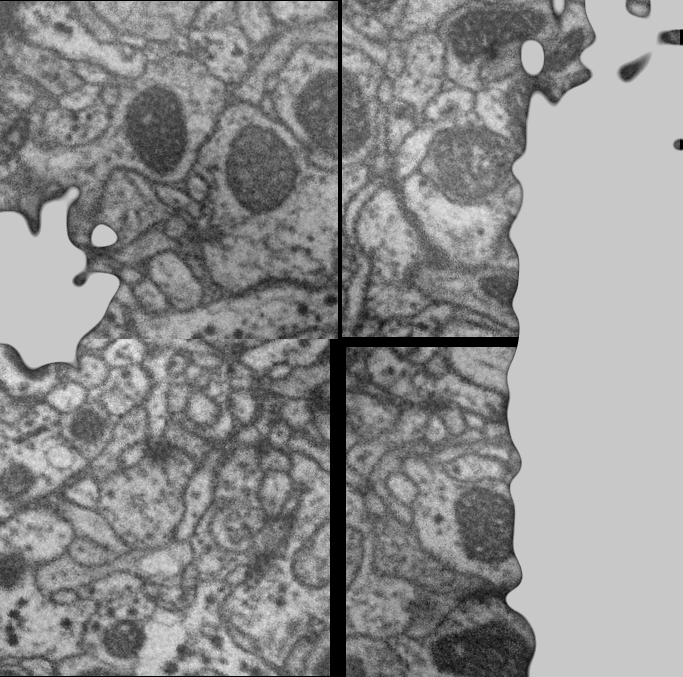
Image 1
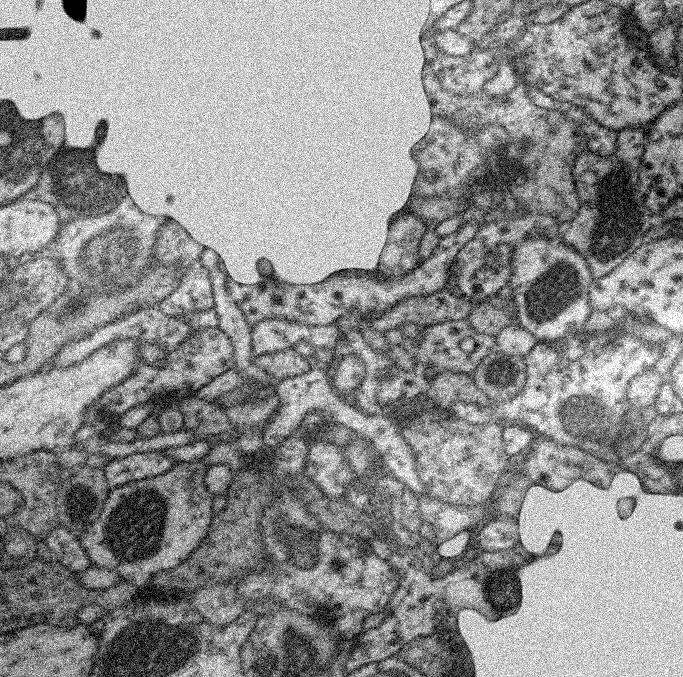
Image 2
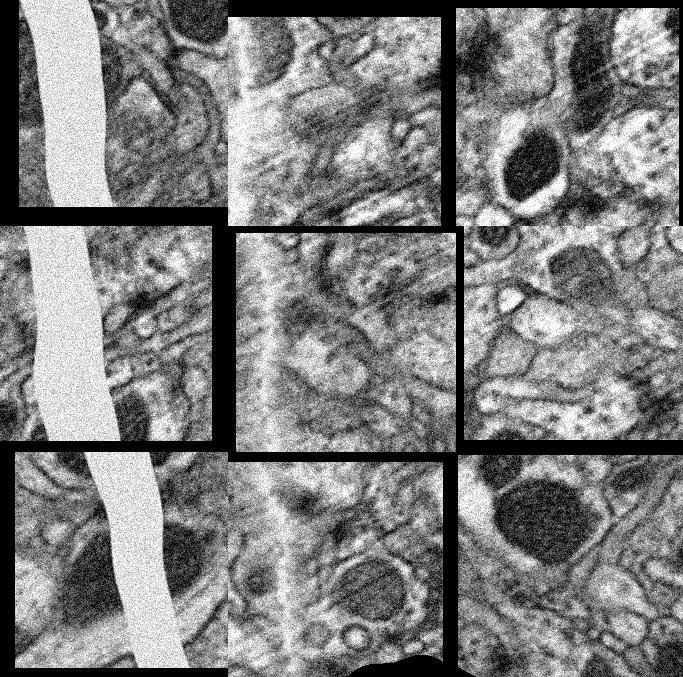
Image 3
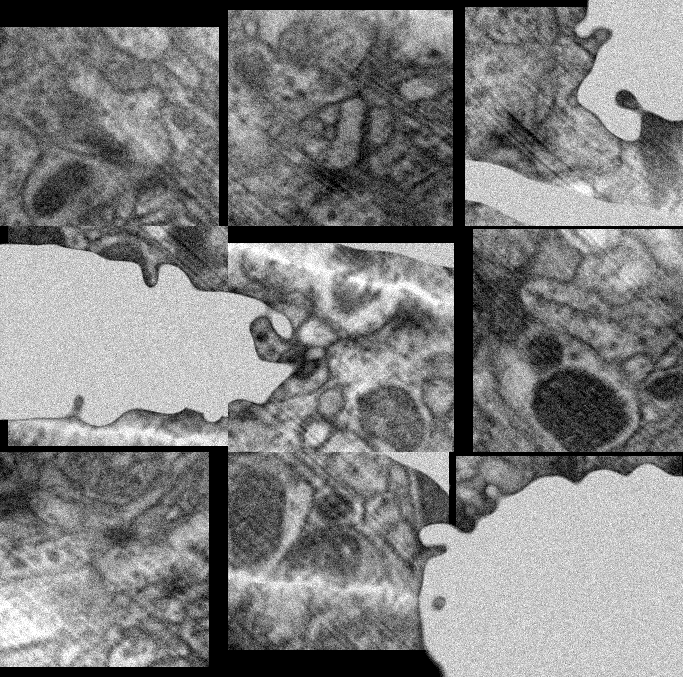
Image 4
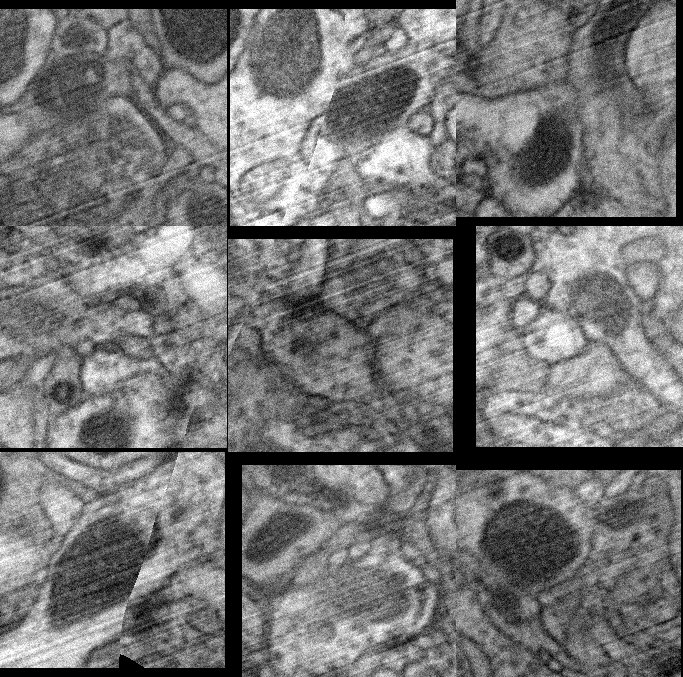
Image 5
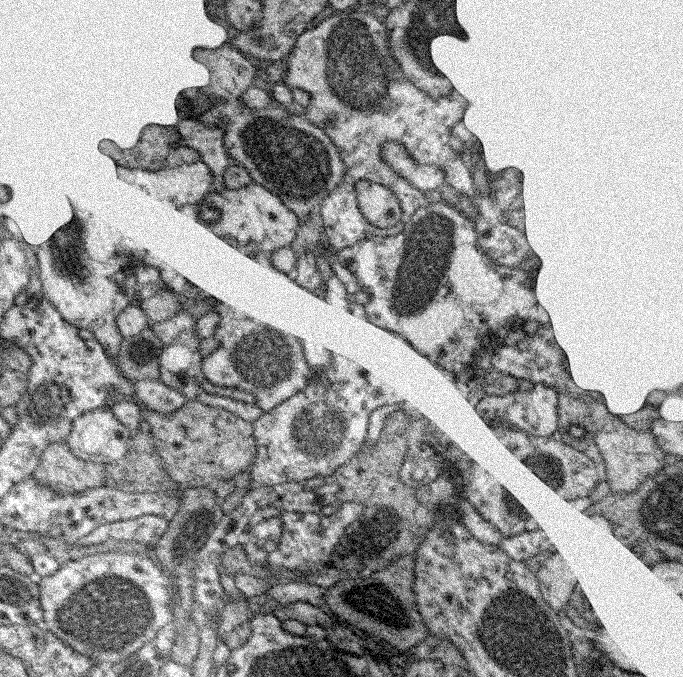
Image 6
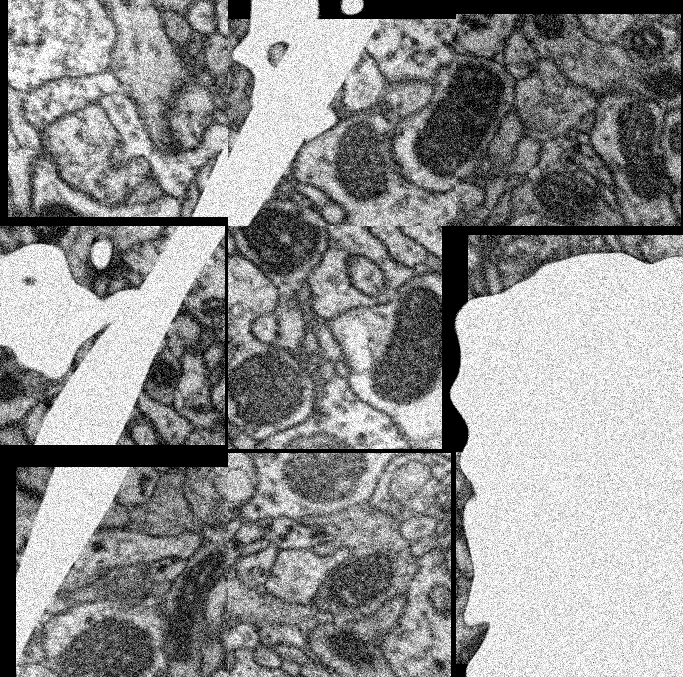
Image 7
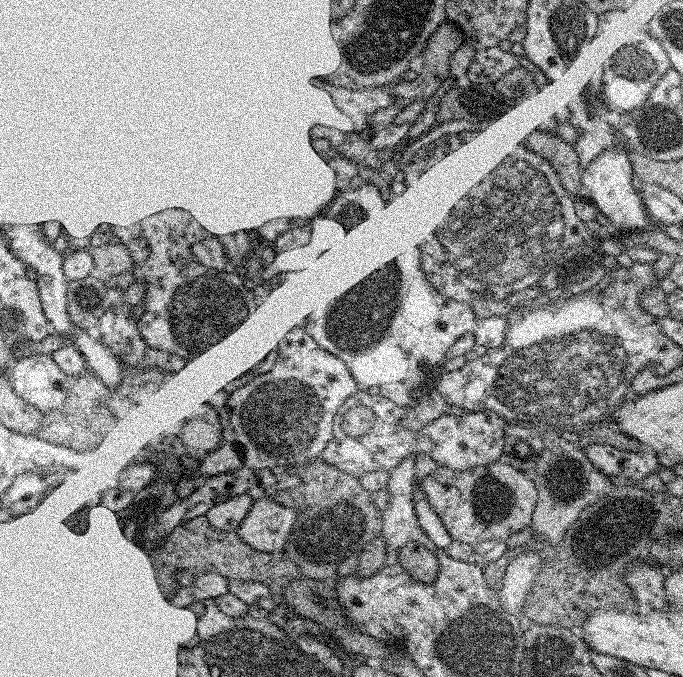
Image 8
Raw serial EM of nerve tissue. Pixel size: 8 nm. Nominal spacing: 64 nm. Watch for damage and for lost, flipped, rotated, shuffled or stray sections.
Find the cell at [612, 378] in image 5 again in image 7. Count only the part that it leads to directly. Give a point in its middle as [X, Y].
[33, 472]

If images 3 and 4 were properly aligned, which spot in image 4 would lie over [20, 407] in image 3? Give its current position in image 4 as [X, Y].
[580, 461]

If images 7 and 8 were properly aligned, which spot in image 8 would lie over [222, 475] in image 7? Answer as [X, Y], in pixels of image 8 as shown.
[141, 385]

